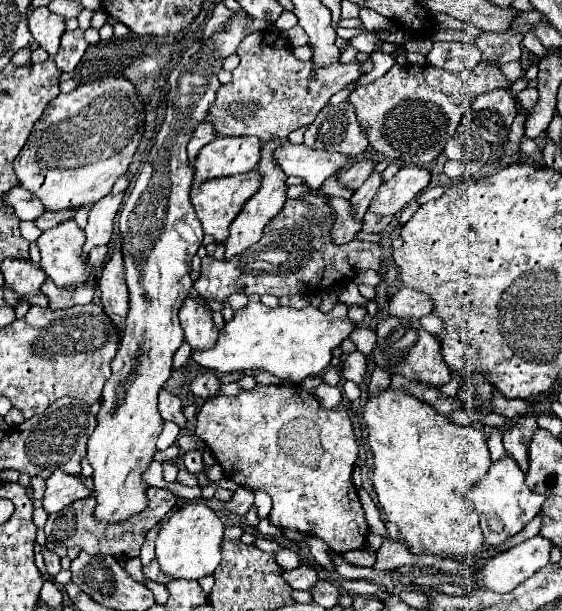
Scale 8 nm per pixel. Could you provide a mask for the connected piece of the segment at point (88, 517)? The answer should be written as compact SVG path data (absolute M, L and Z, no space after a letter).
M148 487L146 495L150 497L148 507L140 515L134 515L132 519L128 519L124 523L118 523L118 525L98 525L94 521L94 515L92 515L94 507L96 507L94 497L86 497L86 499L74 501L70 507L62 509L60 513L48 515L48 521L46 521L46 527L44 527L46 541L48 543L60 543L64 547L80 547L80 549L88 551L90 555L126 555L126 557L138 557L146 533L152 527L156 527L160 523L160 519L178 503L178 499L170 491L166 491L166 489Z

